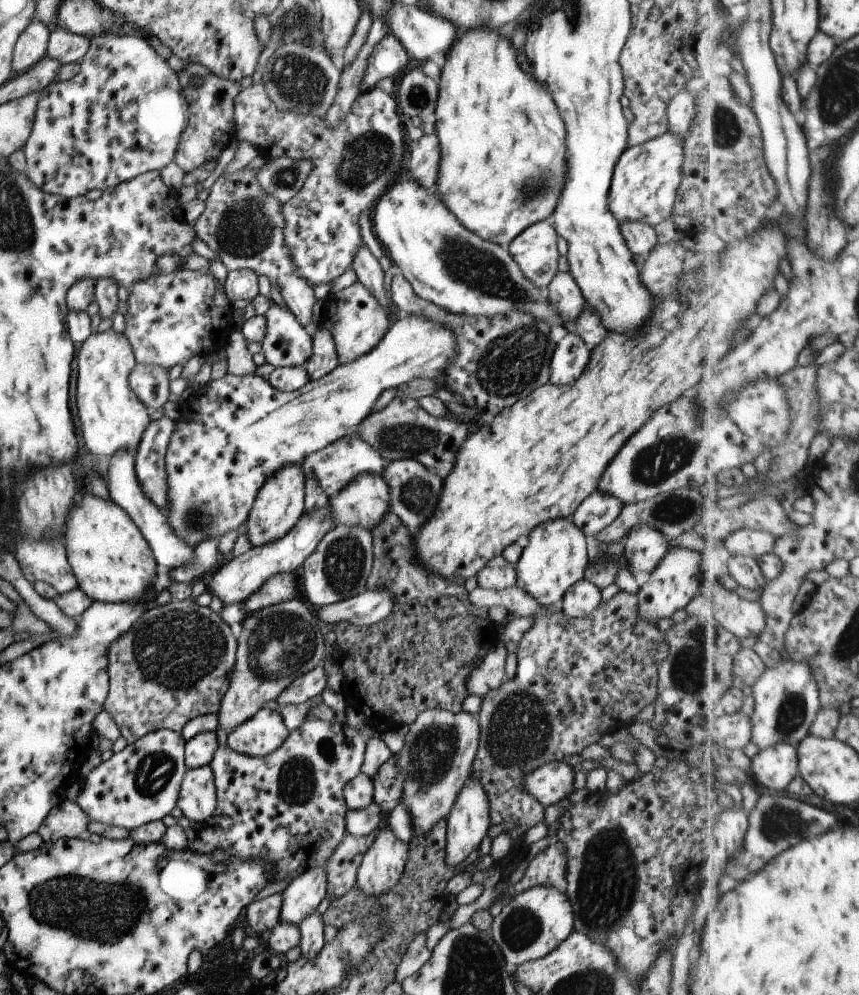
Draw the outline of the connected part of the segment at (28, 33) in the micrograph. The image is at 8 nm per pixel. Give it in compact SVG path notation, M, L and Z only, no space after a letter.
M41 21L30 22L29 26L21 32L13 51L13 75L29 71L47 56L51 32L52 29Z

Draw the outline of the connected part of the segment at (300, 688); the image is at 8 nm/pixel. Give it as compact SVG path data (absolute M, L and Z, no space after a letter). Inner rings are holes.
M325 667L316 668L299 678L296 678L292 682L291 686L288 686L278 696L279 706L286 706L288 704L300 705L316 696L320 696L323 690L327 687L328 677Z

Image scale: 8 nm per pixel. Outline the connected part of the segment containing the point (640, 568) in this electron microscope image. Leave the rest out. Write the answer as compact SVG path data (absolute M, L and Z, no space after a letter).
M648 525L630 530L624 540L622 556L632 575L638 572L652 573L668 552L668 541L664 534Z

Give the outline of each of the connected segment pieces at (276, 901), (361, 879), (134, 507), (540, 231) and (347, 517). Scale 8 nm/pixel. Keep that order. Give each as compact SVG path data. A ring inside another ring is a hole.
M282 892L268 896L264 900L252 902L246 907L246 922L248 926L262 935L266 930L272 931L274 926L281 922L281 905L283 902Z
M386 824L386 827L378 832L373 846L365 853L360 867L357 869L357 886L366 895L385 894L384 890L391 890L401 880L408 858L409 846L398 840Z
M119 451L112 456L110 467L106 473L106 482L110 492L110 500L119 505L142 532L158 569L169 572L174 568L180 568L180 566L188 566L193 561L193 550L173 532L166 512L160 511L154 504L151 504L141 486L137 484L134 453Z
M544 220L526 228L507 249L522 273L540 289L548 287L558 272L558 240L552 224Z
M362 475L348 484L338 495L330 498L335 526L338 523L358 525L370 530L376 527L389 510L389 489L380 475Z

